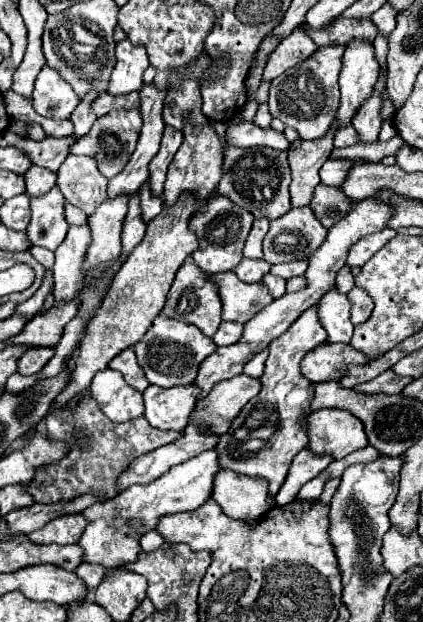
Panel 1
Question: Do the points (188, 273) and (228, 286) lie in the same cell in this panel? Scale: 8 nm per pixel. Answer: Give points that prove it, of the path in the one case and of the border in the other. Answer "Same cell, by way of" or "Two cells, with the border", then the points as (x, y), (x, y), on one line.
Two cells, with the border (211, 276), (211, 278), (215, 281), (215, 284), (218, 286), (220, 299), (223, 303), (223, 316), (221, 316), (223, 322)

